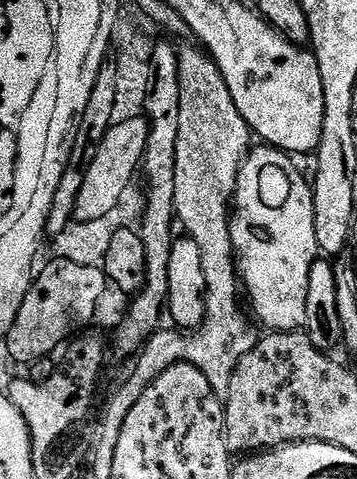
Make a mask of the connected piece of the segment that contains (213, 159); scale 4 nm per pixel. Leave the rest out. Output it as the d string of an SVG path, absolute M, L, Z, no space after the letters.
M204 48L184 49L178 52L179 59L179 143L175 151L175 211L176 220L185 224L184 232L199 243L203 254L203 279L205 280L205 323L190 336L185 331L164 333L158 331L145 342L133 374L125 386L114 395L105 409L105 417L114 423L124 421L135 407L143 391L163 371L185 362L203 371L214 393L224 399L229 396L231 375L243 355L257 346L256 333L241 318L241 305L237 302L239 270L231 243L229 219L231 202L237 192L237 176L241 163L250 152L249 125L239 115L227 83Z

